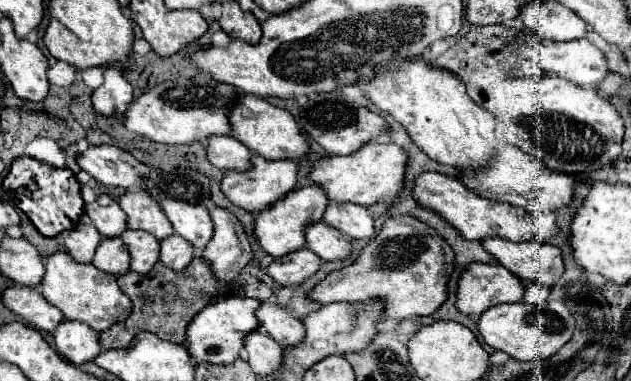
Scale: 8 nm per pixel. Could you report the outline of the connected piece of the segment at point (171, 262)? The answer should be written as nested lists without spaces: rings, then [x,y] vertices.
[[[170,235],[162,241],[160,261],[166,267],[180,271],[180,269],[186,269],[192,259],[194,259],[194,247],[186,239],[182,239],[180,235]]]

